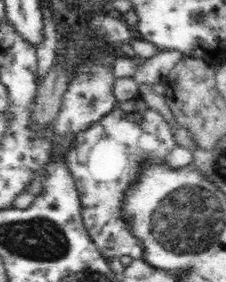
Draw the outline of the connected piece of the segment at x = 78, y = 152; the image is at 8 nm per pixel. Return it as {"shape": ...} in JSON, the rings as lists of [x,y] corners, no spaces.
{"shape":[[[142,98],[118,102],[112,109],[112,113],[108,113],[99,123],[85,130],[86,133],[82,133],[82,137],[77,137],[78,145],[73,145],[74,153],[70,153],[69,169],[73,174],[74,185],[79,193],[79,205],[82,208],[81,216],[84,227],[99,249],[101,256],[106,260],[118,259],[122,255],[130,255],[132,259],[142,259],[143,250],[136,243],[135,235],[131,233],[133,224],[128,223],[128,219],[123,216],[123,209],[121,209],[123,193],[136,179],[136,173],[140,169],[138,165],[144,157],[164,159],[172,151],[177,144],[174,141],[174,134],[162,115],[157,110],[150,108]]]}

